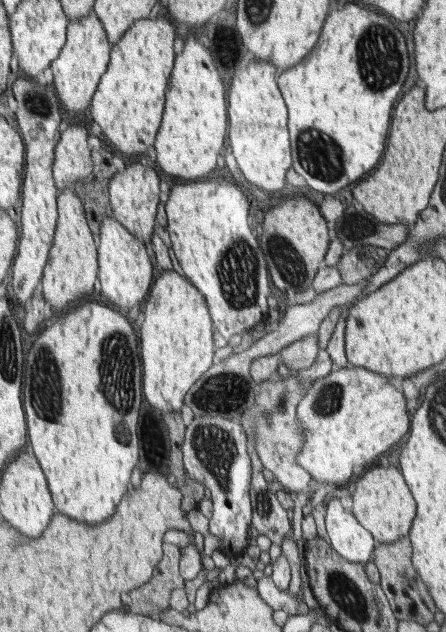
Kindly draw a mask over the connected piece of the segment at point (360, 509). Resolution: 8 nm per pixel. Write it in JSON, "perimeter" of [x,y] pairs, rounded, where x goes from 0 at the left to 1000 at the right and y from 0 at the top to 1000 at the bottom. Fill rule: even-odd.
{"perimeter":[[[857,733],[857,739],[816,744],[796,759],[796,775],[789,783],[791,813],[859,861],[915,848],[926,823],[933,821],[935,794],[919,780],[924,775],[917,766],[906,764],[908,755],[901,755],[901,750],[892,742]]]}

